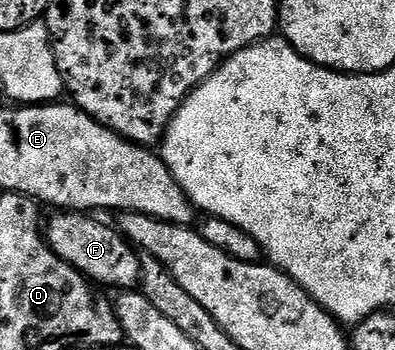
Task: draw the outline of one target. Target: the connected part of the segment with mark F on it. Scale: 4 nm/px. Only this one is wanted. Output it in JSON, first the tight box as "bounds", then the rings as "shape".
{"bounds":[45,210,139,290],"shape":[[[66,210],[55,214],[51,225],[46,225],[45,235],[51,249],[66,264],[72,264],[82,276],[96,285],[104,284],[116,290],[135,290],[139,287],[139,256],[122,232],[102,224],[91,214],[80,214]]]}

